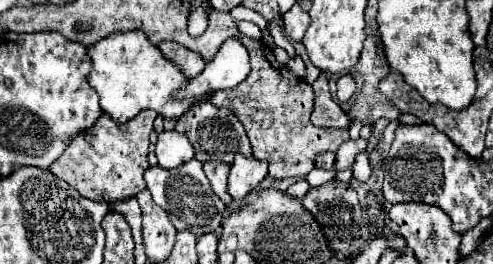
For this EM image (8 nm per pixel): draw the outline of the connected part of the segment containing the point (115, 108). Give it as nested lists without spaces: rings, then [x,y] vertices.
[[[127,30],[127,32],[113,32],[101,42],[87,48],[93,70],[87,76],[89,84],[97,90],[101,98],[101,110],[109,114],[115,122],[127,122],[137,116],[141,110],[155,110],[163,118],[179,120],[189,108],[205,98],[175,98],[177,92],[185,90],[189,78],[183,70],[169,62],[161,50],[149,42],[143,30]]]

